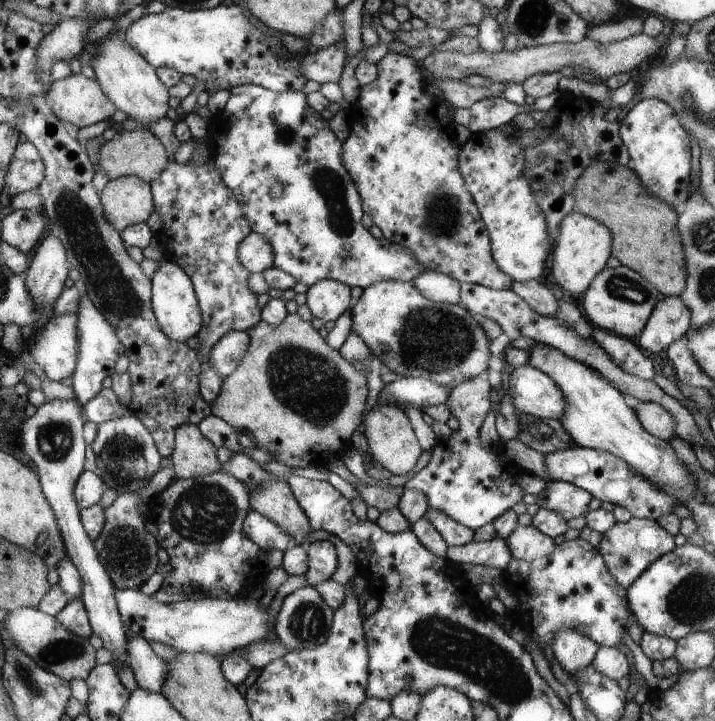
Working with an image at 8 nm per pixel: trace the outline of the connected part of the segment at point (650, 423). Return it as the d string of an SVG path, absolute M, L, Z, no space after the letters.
M640 401L634 412L639 416L643 428L654 437L664 441L670 441L674 438L677 421L662 406Z

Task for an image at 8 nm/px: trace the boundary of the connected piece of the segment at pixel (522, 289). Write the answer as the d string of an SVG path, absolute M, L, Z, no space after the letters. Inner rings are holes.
M543 278L525 282L516 281L512 284L511 290L542 317L555 316L559 290L556 286L546 284Z

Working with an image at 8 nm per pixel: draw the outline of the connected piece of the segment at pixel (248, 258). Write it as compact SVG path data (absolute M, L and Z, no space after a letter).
M251 232L238 247L239 262L250 273L262 273L274 264L274 249L260 234Z

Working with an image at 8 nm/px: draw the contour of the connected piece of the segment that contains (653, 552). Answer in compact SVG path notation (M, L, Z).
M633 517L629 522L616 523L600 540L596 547L607 564L616 583L628 589L658 558L677 548L675 538L656 521Z

